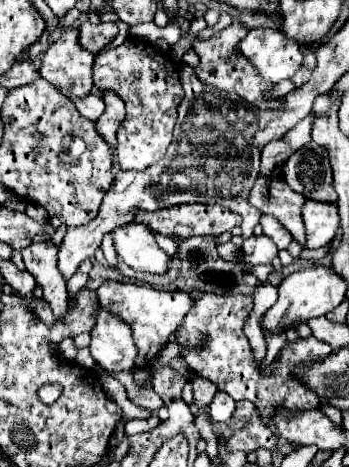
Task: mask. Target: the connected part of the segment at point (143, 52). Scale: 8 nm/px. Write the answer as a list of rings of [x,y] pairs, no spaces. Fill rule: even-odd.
[[[128,39],[122,45],[106,49],[96,57],[94,83],[100,89],[116,91],[126,105],[126,117],[116,133],[116,157],[120,169],[146,171],[150,165],[164,157],[172,141],[172,131],[180,107],[178,103],[184,99],[178,67],[166,55],[160,55],[156,51],[148,53],[146,41]]]

